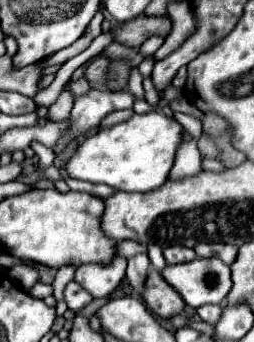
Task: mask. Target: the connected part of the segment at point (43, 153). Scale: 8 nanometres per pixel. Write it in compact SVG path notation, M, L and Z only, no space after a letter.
M32 143L31 147L33 147L33 151L37 153L37 157L39 157L39 165L37 165L37 171L45 171L47 167L51 167L53 165L53 161L55 161L55 155L45 147L45 145L37 145L37 143Z

